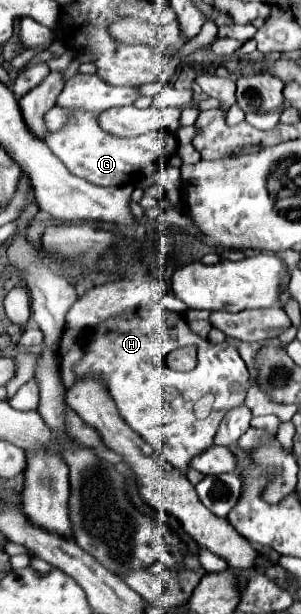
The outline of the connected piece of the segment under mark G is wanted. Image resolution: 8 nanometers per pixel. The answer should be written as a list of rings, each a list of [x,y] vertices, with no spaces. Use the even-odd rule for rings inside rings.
[[[75,75],[65,83],[65,89],[61,91],[57,105],[75,109],[75,115],[71,115],[69,123],[55,133],[47,135],[47,147],[63,161],[63,165],[81,179],[87,179],[93,185],[111,187],[111,185],[127,185],[135,181],[141,181],[145,177],[155,175],[161,157],[167,161],[169,155],[177,149],[175,135],[161,135],[161,133],[145,133],[141,137],[115,137],[99,129],[97,117],[103,109],[109,107],[121,107],[121,105],[133,105],[133,101],[139,97],[139,91],[135,87],[113,87],[105,85],[103,79],[97,75]]]

